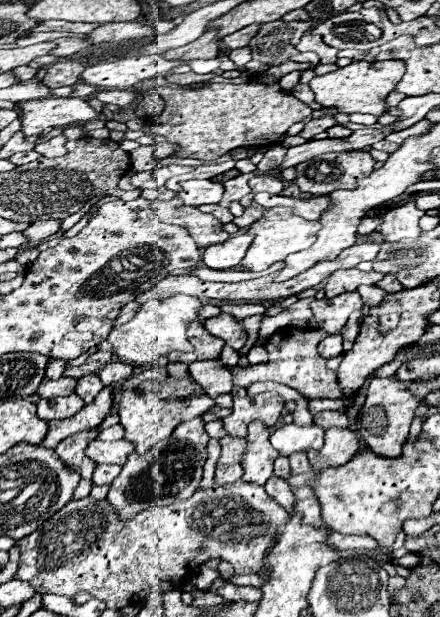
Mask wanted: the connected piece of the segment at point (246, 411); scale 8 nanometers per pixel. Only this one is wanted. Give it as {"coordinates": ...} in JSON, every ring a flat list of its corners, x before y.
{"coordinates":[[262,393,256,397,234,397,232,413,224,417,224,429,228,435,246,437,252,421,262,421,274,427,284,409,284,399,278,393]]}

